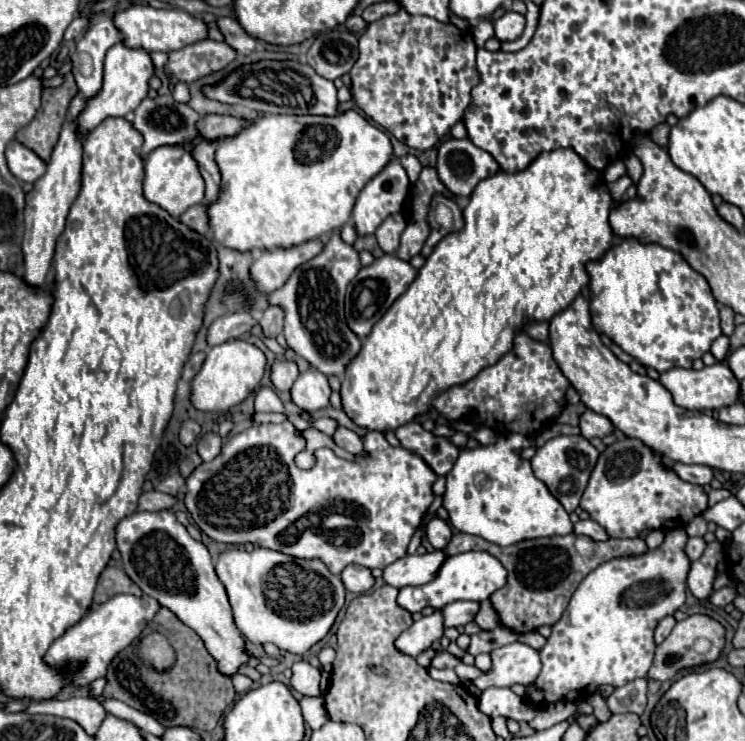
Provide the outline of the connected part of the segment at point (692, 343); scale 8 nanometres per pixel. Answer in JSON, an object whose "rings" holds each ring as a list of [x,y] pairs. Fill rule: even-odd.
{"rings":[[[622,239],[600,261],[588,263],[588,275],[590,315],[594,329],[608,335],[618,347],[622,347],[622,351],[632,355],[642,365],[656,369],[658,373],[674,367],[690,369],[692,361],[710,351],[712,341],[722,335],[718,307],[706,279],[692,271],[682,255],[672,249],[656,243],[642,245],[636,239]]]}

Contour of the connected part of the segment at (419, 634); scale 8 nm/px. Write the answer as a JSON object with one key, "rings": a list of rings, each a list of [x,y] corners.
{"rings":[[[434,611],[428,617],[418,619],[410,629],[406,629],[398,639],[396,647],[410,657],[426,651],[434,641],[440,641],[444,635],[444,615],[442,611]]]}

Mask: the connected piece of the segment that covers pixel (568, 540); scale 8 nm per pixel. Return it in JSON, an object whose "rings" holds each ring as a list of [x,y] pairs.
{"rings":[[[456,533],[448,547],[446,555],[458,555],[466,551],[488,551],[494,555],[508,571],[508,583],[500,591],[494,591],[490,601],[500,615],[502,625],[510,627],[516,633],[534,631],[540,625],[554,625],[562,613],[566,611],[572,591],[576,585],[598,565],[606,563],[614,557],[638,557],[648,551],[642,539],[608,539],[606,543],[598,543],[592,555],[584,557],[574,547],[576,535],[554,535],[550,539],[528,539],[528,543],[516,543],[516,547],[496,547],[496,543],[488,543],[476,535]]]}

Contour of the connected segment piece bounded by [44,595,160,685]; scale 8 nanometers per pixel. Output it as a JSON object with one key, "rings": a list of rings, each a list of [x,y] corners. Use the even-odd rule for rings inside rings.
{"rings":[[[114,595],[106,603],[98,605],[98,609],[92,609],[82,621],[78,621],[74,627],[70,627],[60,639],[56,639],[56,643],[52,643],[52,647],[48,649],[44,661],[52,667],[64,667],[68,663],[86,661],[86,665],[76,671],[72,683],[74,685],[88,685],[90,681],[106,675],[108,663],[124,647],[128,647],[134,639],[140,637],[140,633],[144,631],[144,627],[156,615],[158,609],[160,609],[160,605],[156,603],[156,599],[152,599],[148,595],[142,595],[142,597]]]}

